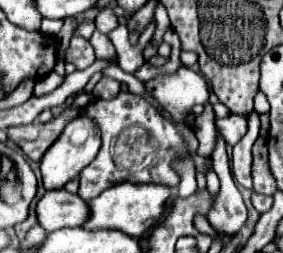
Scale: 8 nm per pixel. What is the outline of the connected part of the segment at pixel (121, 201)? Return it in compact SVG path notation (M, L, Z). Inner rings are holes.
M117 183L105 193L101 193L97 199L89 201L91 217L83 225L85 229L117 229L131 237L145 235L153 225L159 223L159 219L165 213L165 205L171 197L171 187L161 183L147 183L147 185L135 185L135 183Z

